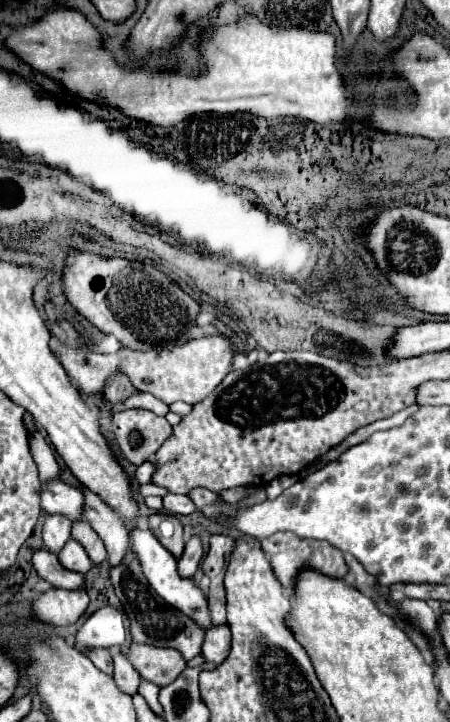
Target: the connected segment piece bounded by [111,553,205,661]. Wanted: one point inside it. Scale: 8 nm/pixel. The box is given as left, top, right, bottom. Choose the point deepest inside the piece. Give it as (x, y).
(152, 620)

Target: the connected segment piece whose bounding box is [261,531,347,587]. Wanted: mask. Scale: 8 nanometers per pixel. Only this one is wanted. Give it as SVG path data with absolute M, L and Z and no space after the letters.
M279 531L277 535L261 539L261 543L263 543L263 551L271 557L271 567L273 567L273 571L275 571L275 575L281 581L283 587L293 587L295 577L297 577L297 573L299 573L299 569L303 565L309 565L315 571L331 575L331 577L345 577L345 573L347 573L347 565L343 561L343 553L337 551L337 547L331 547L325 541L301 539L301 537L297 537L297 535L289 533L289 531Z

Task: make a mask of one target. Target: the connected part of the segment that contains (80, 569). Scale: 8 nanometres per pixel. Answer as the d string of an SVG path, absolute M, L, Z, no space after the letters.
M69 541L63 551L59 553L59 561L65 569L69 571L77 571L77 573L87 573L91 569L91 559L87 555L87 551L83 549L81 543L77 541Z

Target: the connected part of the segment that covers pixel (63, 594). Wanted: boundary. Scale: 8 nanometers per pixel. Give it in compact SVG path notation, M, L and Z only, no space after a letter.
M51 589L41 593L33 601L33 611L41 621L55 625L69 625L83 615L87 605L89 605L89 595L85 591Z

